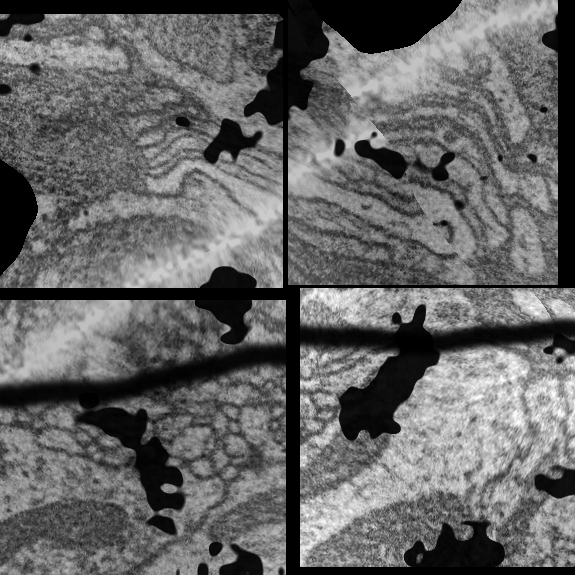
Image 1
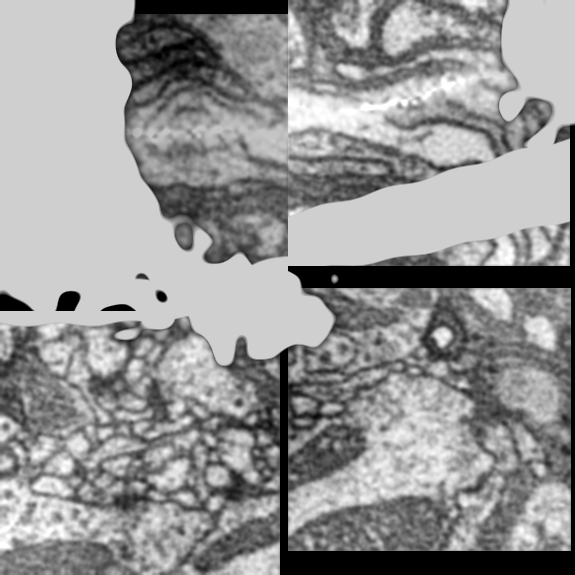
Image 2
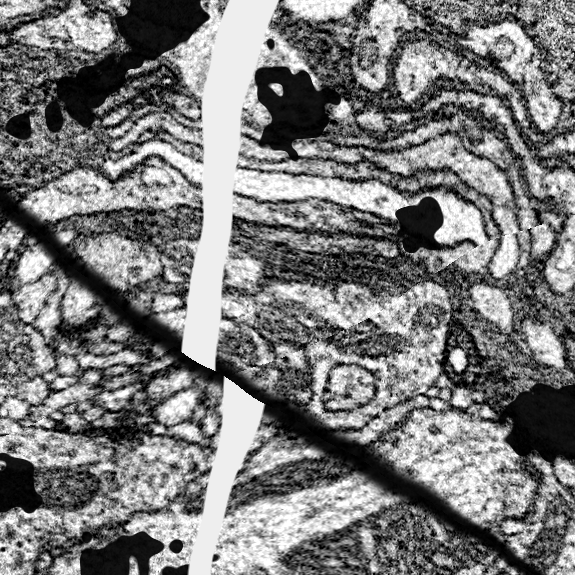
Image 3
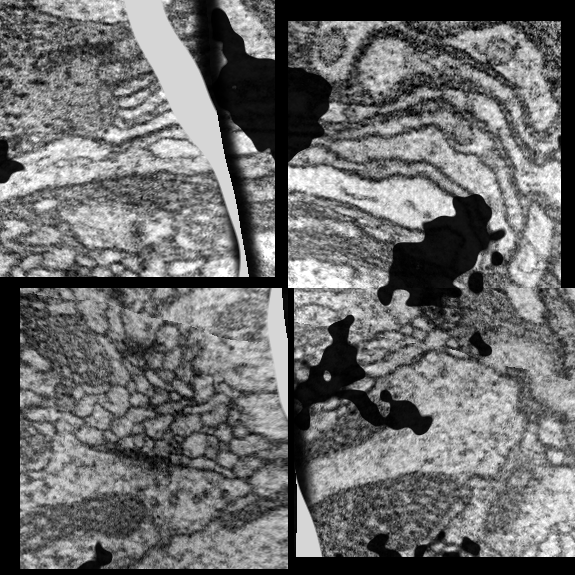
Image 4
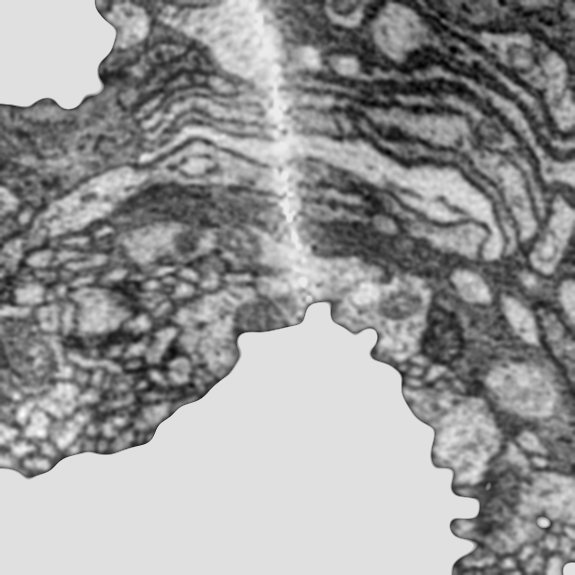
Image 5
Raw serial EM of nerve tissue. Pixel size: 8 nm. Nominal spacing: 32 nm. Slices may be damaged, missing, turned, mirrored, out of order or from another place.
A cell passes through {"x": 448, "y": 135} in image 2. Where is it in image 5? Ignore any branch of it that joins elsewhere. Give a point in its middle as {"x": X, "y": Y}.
{"x": 445, "y": 194}

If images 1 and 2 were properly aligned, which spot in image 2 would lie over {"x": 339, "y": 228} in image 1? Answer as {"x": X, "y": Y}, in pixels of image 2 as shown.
{"x": 331, "y": 155}

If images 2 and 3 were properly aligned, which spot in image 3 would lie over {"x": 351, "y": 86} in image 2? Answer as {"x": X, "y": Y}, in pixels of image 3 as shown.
{"x": 375, "y": 141}

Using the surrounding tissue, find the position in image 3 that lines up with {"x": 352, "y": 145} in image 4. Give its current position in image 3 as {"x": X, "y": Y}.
{"x": 392, "y": 152}

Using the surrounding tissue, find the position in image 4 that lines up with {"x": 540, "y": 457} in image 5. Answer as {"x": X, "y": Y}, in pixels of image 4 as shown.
{"x": 558, "y": 451}

